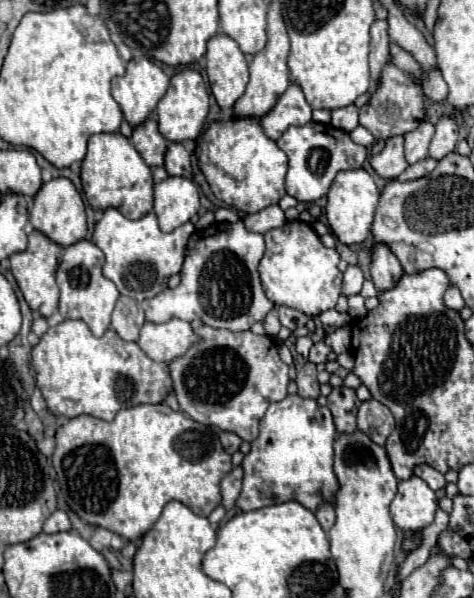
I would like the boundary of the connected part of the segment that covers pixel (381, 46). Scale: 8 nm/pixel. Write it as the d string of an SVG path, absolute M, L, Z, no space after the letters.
M377 19L371 25L371 53L369 53L369 67L373 81L379 79L381 67L389 61L389 25L385 19Z

